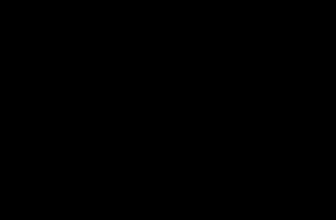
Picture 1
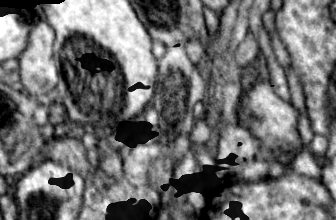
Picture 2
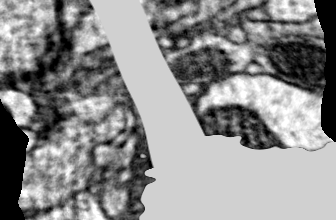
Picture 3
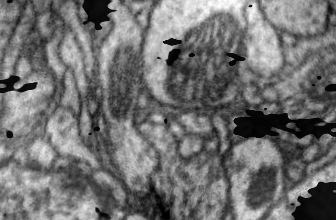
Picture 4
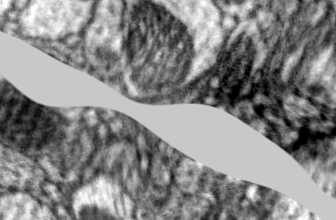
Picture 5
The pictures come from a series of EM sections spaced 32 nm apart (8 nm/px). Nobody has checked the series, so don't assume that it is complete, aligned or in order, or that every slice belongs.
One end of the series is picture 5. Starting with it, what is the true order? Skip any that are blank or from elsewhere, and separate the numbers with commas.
5, 2, 3, 4

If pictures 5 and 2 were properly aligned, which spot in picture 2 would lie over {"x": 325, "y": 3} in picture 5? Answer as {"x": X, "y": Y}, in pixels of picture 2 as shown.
{"x": 255, "y": 45}

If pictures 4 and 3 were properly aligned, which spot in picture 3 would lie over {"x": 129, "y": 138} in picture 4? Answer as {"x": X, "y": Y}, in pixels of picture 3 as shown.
{"x": 104, "y": 100}

